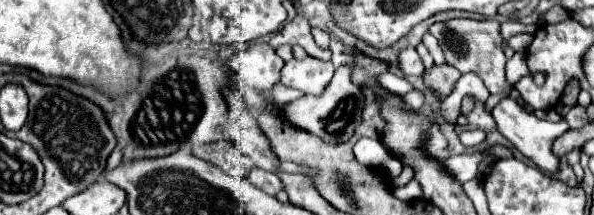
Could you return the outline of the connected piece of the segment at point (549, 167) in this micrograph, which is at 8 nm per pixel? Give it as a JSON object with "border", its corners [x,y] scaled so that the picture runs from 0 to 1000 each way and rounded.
{"border":[[[850,451],[847,470],[840,470],[840,479],[827,507],[827,535],[833,544],[840,609],[843,609],[887,740],[894,740],[907,786],[914,786],[914,795],[924,805],[924,814],[934,814],[934,805],[941,795],[941,767],[944,767],[944,758],[941,758],[941,730],[928,702],[928,674],[931,674],[931,656],[934,656],[941,628],[948,628],[948,619],[958,600],[951,553],[941,563],[941,572],[911,563],[911,553],[904,553],[897,526],[880,516],[860,451]]]}

